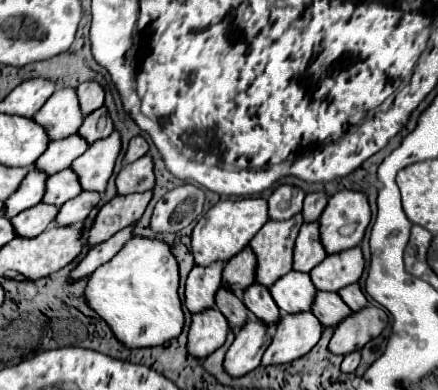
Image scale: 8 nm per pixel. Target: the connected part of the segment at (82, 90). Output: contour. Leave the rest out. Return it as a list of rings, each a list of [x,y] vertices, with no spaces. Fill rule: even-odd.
[[[83,82],[77,86],[77,98],[79,98],[79,108],[81,108],[83,116],[87,116],[93,110],[103,106],[105,92],[97,82]]]

